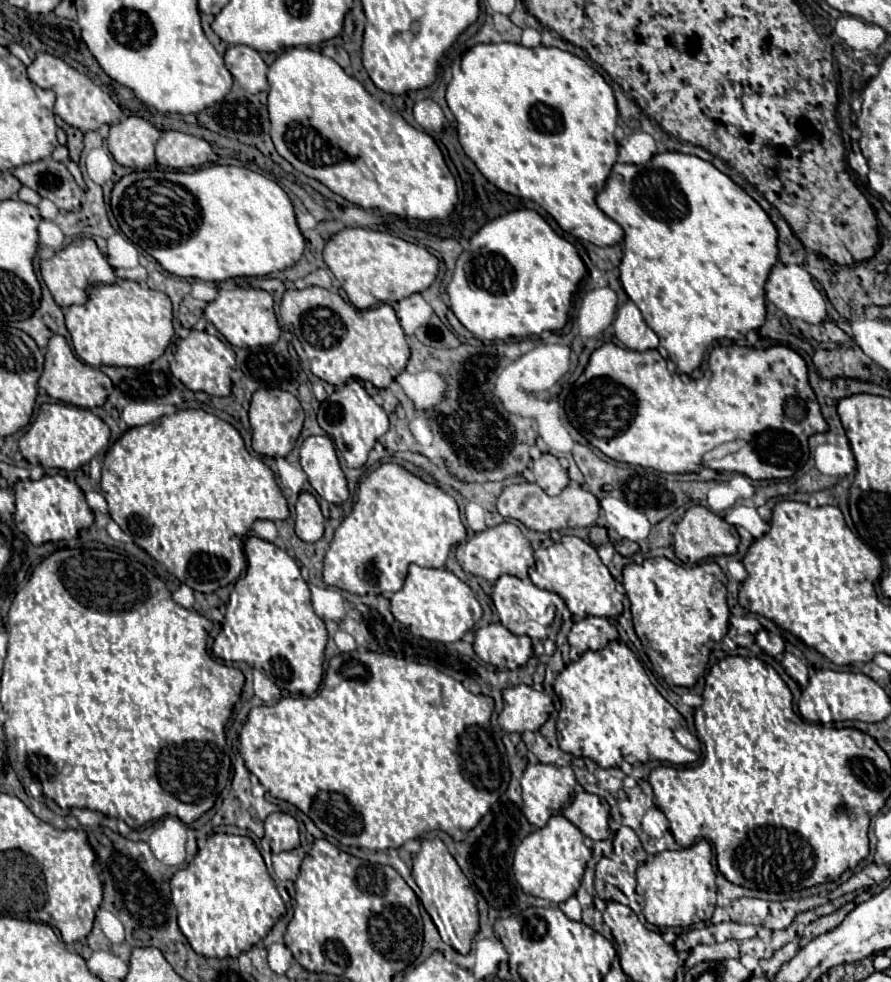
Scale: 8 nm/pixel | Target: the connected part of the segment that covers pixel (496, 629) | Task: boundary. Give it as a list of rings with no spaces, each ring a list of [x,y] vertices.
[[[488,624],[476,630],[474,652],[496,668],[516,670],[526,666],[532,656],[532,640],[528,636],[516,636],[502,624]]]

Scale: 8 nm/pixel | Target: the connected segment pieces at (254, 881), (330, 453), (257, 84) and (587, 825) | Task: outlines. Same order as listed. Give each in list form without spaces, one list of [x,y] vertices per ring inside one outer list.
[[[214,834],[172,880],[178,926],[190,946],[206,958],[238,958],[262,940],[286,912],[266,864],[248,836]]]
[[[328,436],[306,438],[300,446],[300,464],[308,476],[308,482],[324,500],[342,504],[350,496],[334,442]]]
[[[230,46],[224,54],[226,68],[234,76],[234,80],[248,92],[268,90],[266,72],[268,66],[260,58],[260,54],[248,46]]]
[[[578,792],[574,796],[574,802],[564,810],[564,816],[578,826],[588,838],[606,840],[610,836],[610,806],[604,798],[590,794],[590,792]]]

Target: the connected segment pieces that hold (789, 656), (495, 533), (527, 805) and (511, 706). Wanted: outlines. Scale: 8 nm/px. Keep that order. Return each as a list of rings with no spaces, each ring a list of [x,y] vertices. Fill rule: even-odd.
[[[785,651],[781,665],[786,673],[796,681],[802,688],[809,682],[809,667],[803,656],[796,656],[791,652]]]
[[[502,522],[494,528],[486,528],[484,532],[474,534],[466,544],[460,544],[456,550],[456,560],[464,572],[480,576],[488,582],[496,582],[504,574],[528,580],[528,568],[534,562],[534,550],[516,524]]]
[[[530,764],[522,776],[524,814],[530,824],[544,828],[550,816],[560,814],[576,790],[572,768],[554,764]]]
[[[518,684],[506,688],[504,696],[504,710],[498,718],[500,728],[504,732],[526,732],[538,730],[554,710],[554,704],[548,694],[534,690],[532,686]]]

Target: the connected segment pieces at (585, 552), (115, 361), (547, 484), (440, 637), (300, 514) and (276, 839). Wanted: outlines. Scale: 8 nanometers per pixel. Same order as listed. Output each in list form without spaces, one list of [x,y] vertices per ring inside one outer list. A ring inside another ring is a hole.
[[[562,536],[560,542],[546,540],[536,550],[538,562],[530,568],[530,580],[538,588],[556,592],[568,606],[568,610],[578,616],[602,616],[602,618],[614,618],[622,614],[622,600],[624,594],[618,592],[616,580],[608,572],[608,568],[602,564],[600,556],[596,554],[594,546],[588,542],[576,538],[576,536]]]
[[[134,280],[100,284],[88,288],[90,300],[66,310],[66,328],[70,330],[76,354],[90,366],[126,366],[142,368],[160,358],[174,336],[172,302],[164,292],[140,286]]]
[[[542,454],[540,460],[534,462],[532,466],[536,484],[548,494],[548,496],[558,496],[570,482],[568,472],[560,466],[558,458],[552,454]]]
[[[410,566],[406,582],[400,592],[390,598],[390,610],[414,636],[434,642],[456,642],[464,632],[472,630],[482,616],[482,608],[474,592],[446,568]]]
[[[302,492],[296,502],[296,534],[304,542],[316,542],[324,532],[324,516],[316,498],[310,492]]]
[[[274,812],[264,822],[264,838],[270,842],[274,854],[284,850],[294,850],[300,846],[298,838],[298,822],[284,812]]]

